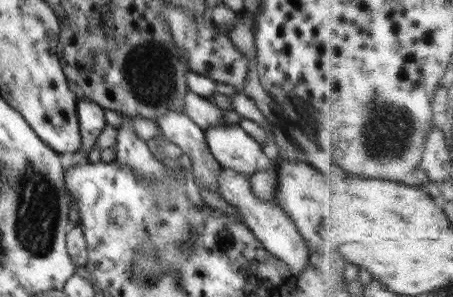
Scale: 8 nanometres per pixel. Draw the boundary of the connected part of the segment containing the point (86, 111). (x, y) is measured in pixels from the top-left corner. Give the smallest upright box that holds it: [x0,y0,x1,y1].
[77,100,108,152]

